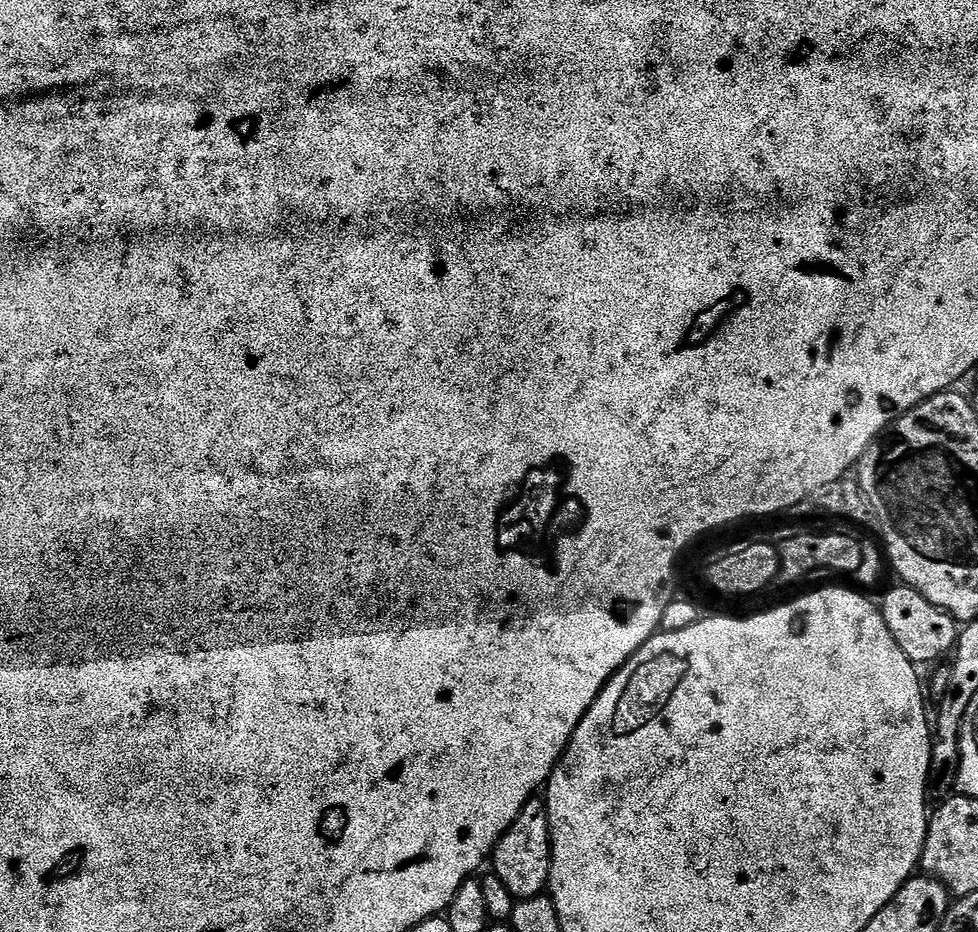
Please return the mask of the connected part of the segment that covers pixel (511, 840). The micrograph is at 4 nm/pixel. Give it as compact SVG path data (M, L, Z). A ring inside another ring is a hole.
M533 798L526 802L522 814L496 843L496 849L490 854L490 868L495 876L502 878L502 883L512 896L525 900L541 895L547 889L551 865L552 831L548 806L543 799Z

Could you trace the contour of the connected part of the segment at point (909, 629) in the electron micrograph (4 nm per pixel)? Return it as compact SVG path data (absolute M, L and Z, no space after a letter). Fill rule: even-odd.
M907 586L899 587L890 589L881 600L878 600L880 613L886 622L886 630L894 634L894 642L898 642L902 654L906 654L906 658L910 658L912 664L935 665L940 662L935 660L942 659L944 655L947 657L955 649L958 622L949 612L934 606L934 602L918 594L918 590Z

